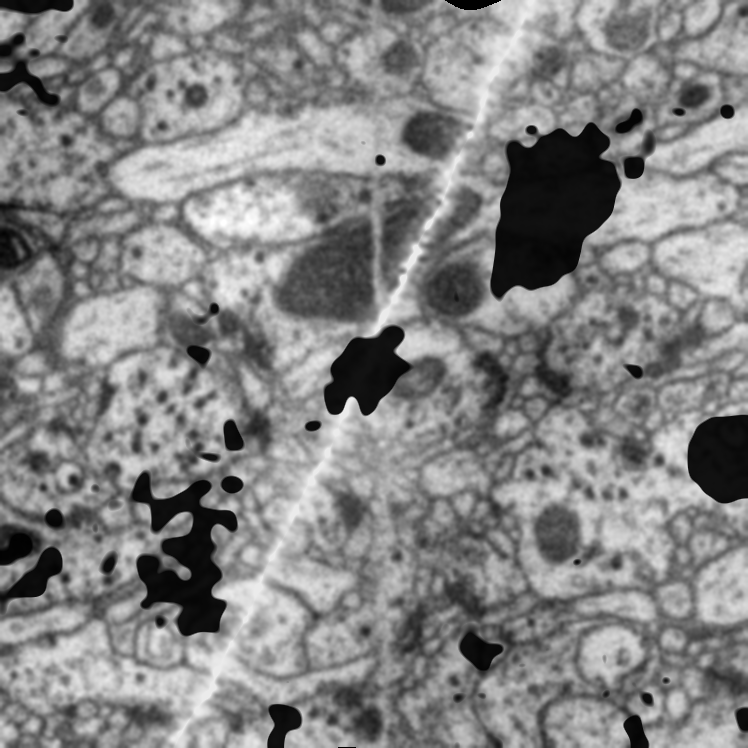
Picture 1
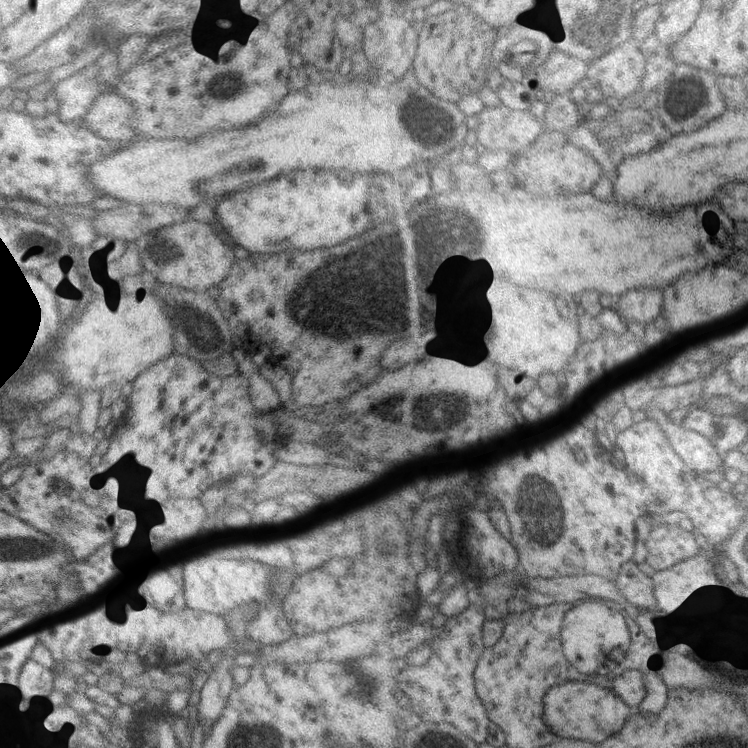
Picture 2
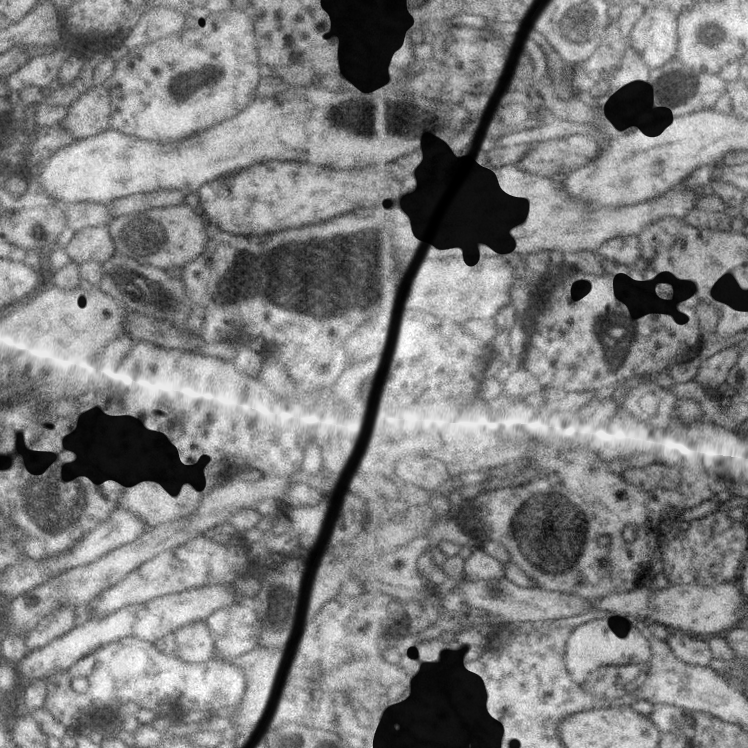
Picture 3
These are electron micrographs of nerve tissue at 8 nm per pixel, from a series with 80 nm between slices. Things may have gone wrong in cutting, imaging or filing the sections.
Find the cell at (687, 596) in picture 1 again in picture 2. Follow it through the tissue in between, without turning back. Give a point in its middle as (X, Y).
(638, 589)

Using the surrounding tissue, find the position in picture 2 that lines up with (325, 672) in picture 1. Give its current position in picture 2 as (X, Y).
(312, 641)

